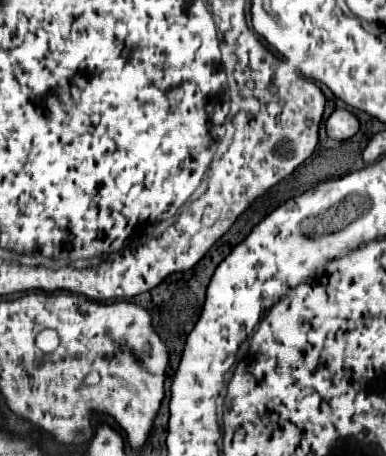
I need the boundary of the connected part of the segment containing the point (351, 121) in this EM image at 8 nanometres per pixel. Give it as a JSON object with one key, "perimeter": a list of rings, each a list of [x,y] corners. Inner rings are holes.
{"perimeter":[[[338,109],[326,119],[326,133],[330,139],[338,139],[338,141],[350,139],[358,131],[358,127],[360,127],[358,119],[346,109]]]}

